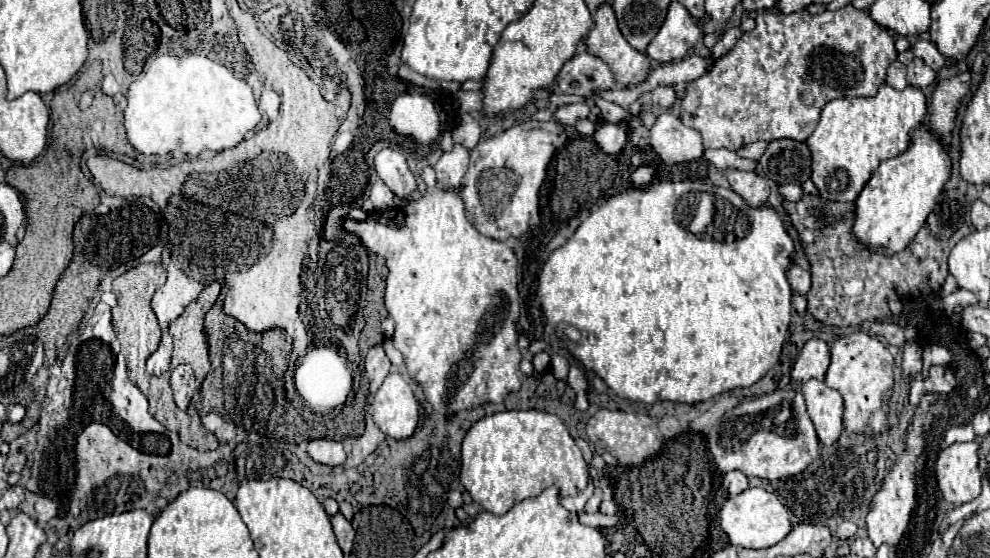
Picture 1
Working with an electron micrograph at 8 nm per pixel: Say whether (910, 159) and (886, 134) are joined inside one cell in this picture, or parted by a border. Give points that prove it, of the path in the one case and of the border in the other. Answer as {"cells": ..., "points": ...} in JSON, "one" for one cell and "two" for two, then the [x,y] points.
{"cells":"two","points":[[863,189],[882,161],[897,157],[908,149],[910,131],[914,130],[920,123],[927,121]]}

